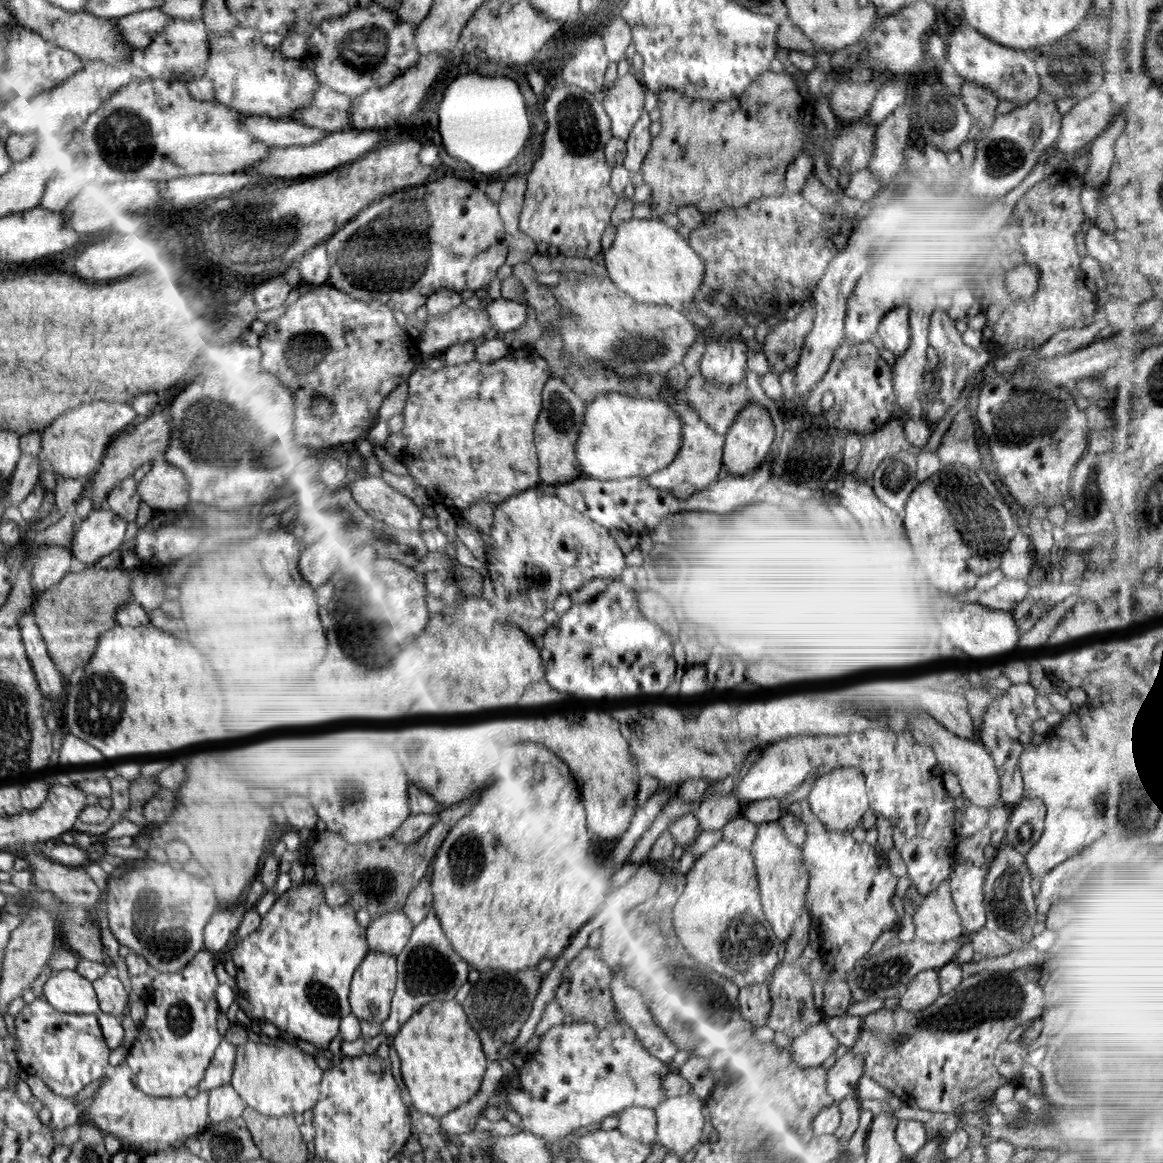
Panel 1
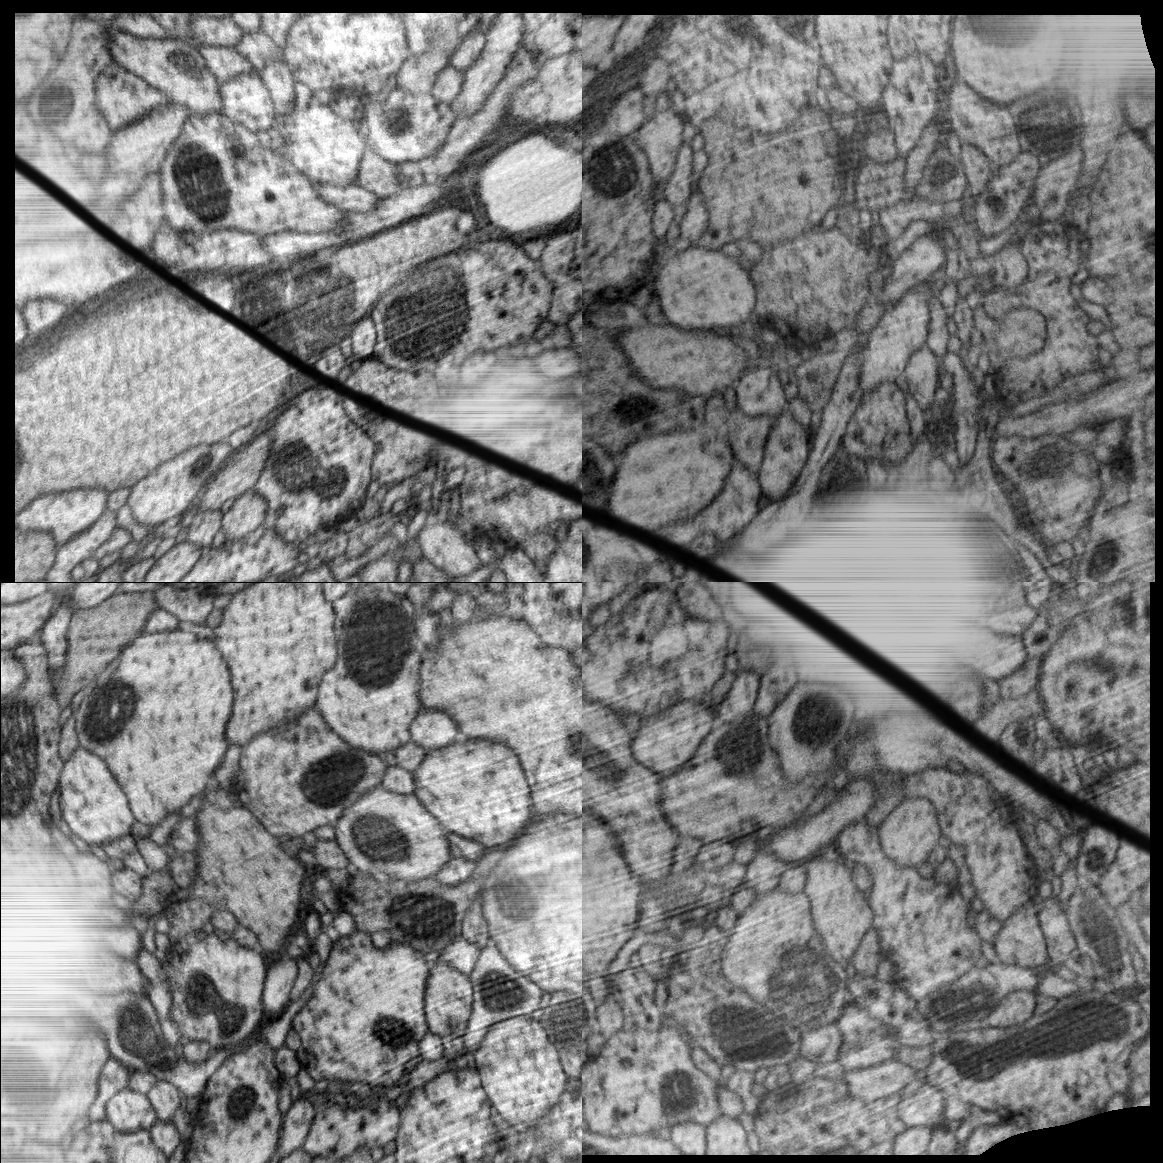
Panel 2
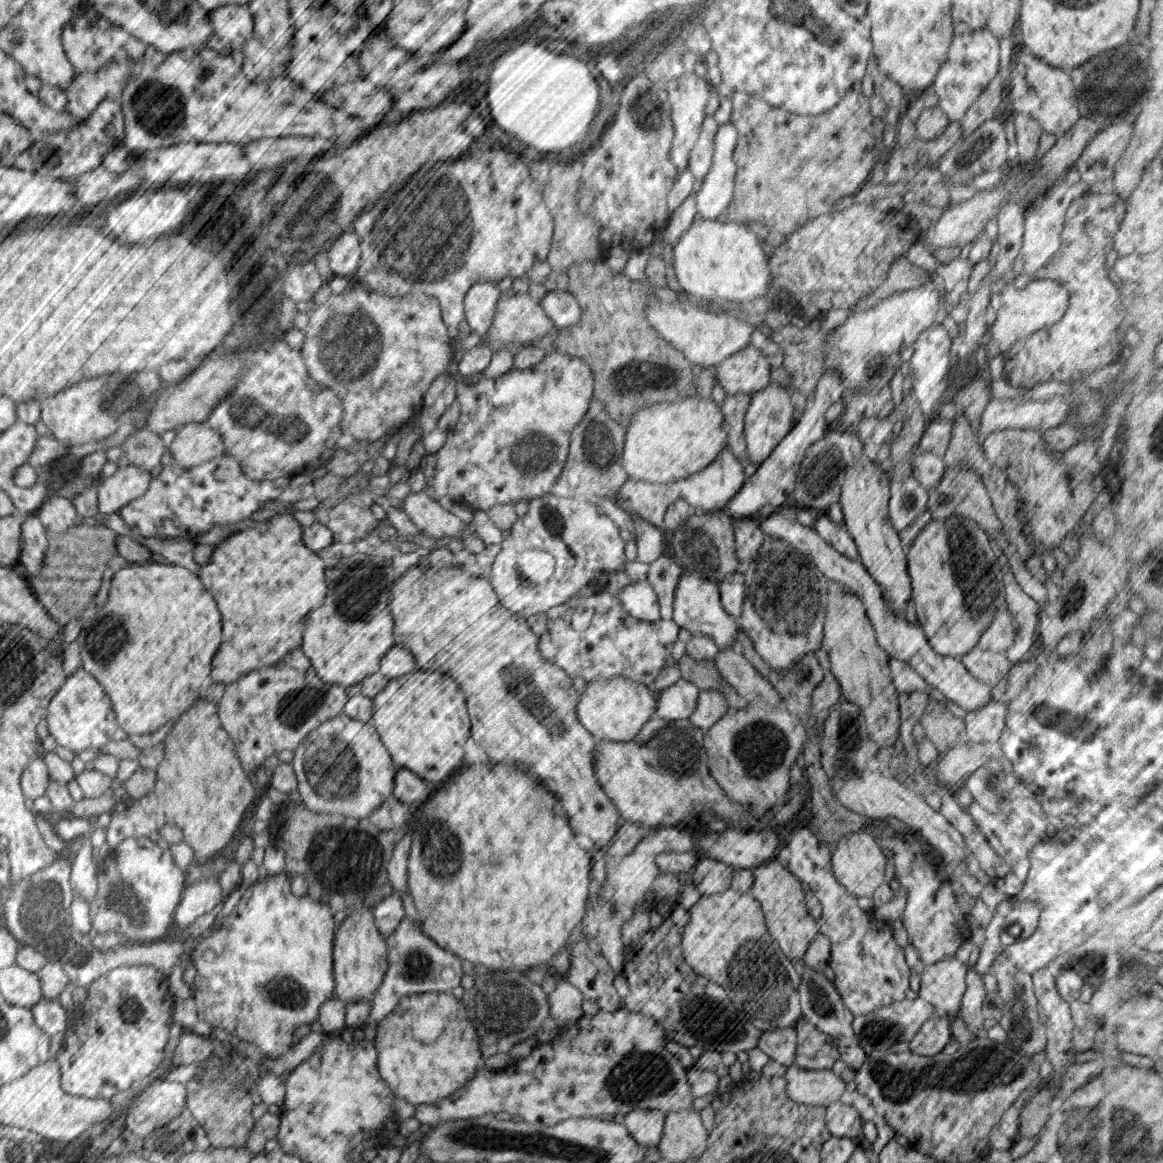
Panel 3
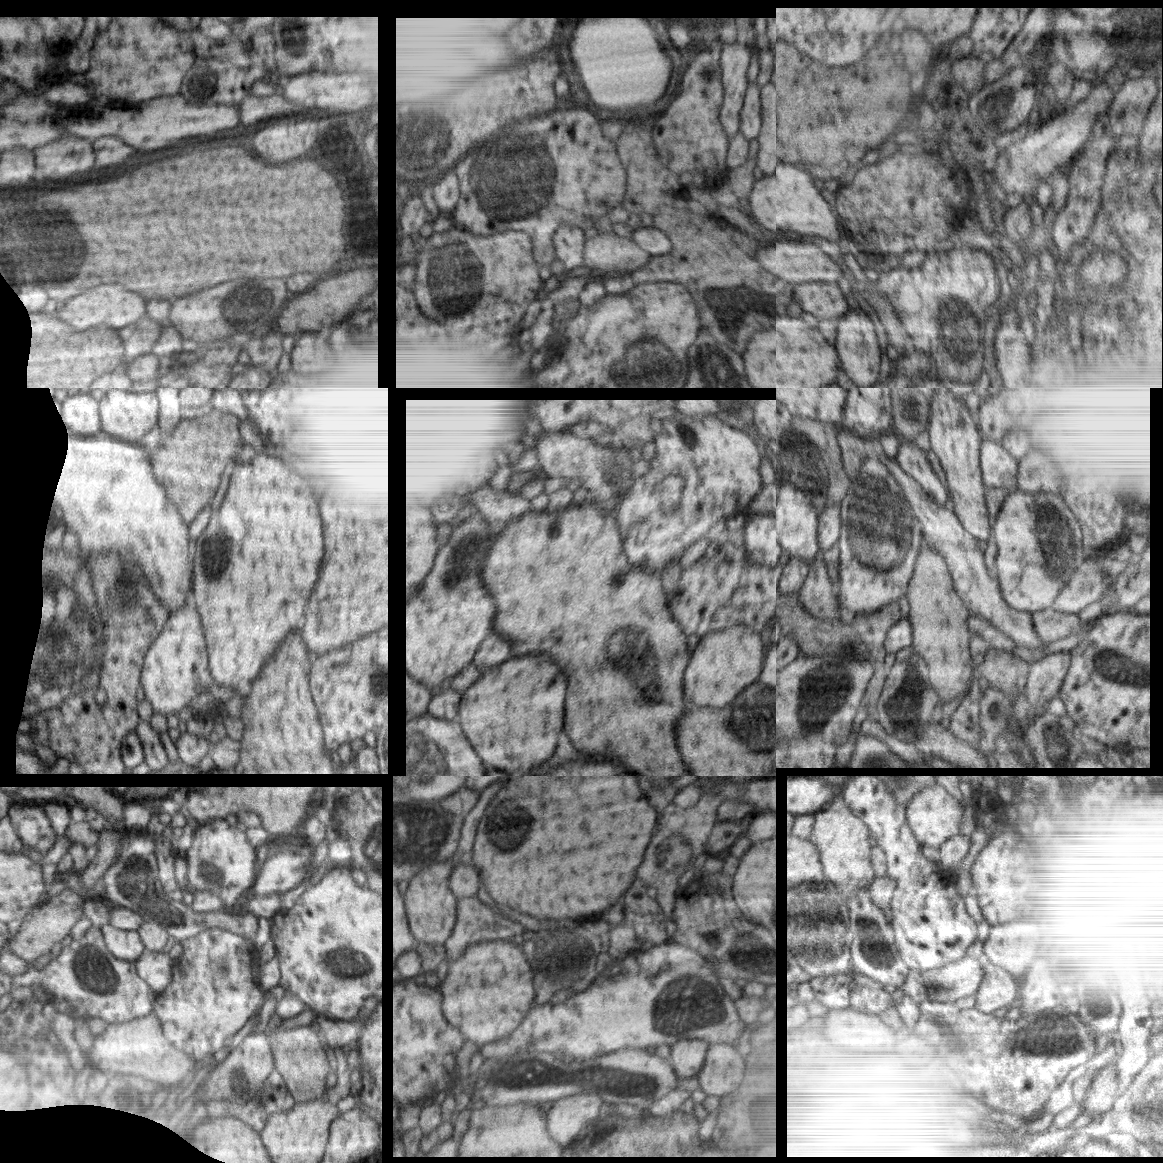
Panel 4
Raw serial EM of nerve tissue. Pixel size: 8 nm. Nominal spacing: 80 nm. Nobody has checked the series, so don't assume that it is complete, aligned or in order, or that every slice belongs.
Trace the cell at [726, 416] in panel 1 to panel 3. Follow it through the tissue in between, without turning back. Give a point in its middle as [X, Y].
[735, 407]

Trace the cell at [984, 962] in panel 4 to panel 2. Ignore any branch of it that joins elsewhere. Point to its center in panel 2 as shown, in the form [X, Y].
[1019, 1006]

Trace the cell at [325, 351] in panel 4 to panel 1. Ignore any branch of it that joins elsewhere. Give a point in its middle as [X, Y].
[164, 488]

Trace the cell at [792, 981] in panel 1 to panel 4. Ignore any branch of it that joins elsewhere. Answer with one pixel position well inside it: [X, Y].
[867, 996]

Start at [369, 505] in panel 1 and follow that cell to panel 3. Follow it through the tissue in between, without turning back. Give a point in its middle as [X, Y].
[439, 523]

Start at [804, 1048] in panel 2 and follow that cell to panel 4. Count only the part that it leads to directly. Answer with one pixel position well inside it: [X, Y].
[833, 992]

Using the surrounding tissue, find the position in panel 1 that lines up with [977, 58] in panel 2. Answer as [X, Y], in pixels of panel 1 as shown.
[992, 8]

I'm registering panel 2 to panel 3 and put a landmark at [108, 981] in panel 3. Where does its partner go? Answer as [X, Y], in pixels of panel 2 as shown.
[216, 1082]

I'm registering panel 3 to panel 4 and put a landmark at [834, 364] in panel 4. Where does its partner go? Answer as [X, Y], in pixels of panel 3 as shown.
[733, 441]

